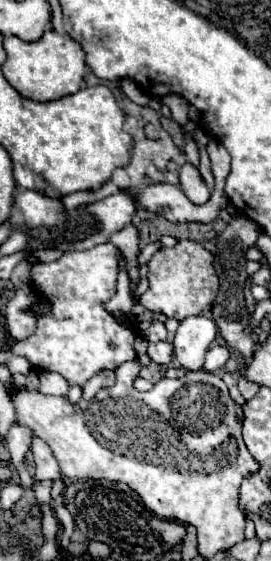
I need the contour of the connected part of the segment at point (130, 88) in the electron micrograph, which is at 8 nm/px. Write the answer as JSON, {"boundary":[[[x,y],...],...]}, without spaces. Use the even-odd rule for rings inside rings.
{"boundary":[[[123,80],[123,82],[121,82],[121,88],[123,88],[123,92],[125,92],[135,104],[145,106],[145,104],[149,102],[149,96],[143,94],[143,92],[139,90],[139,86],[137,86],[133,80]]]}

